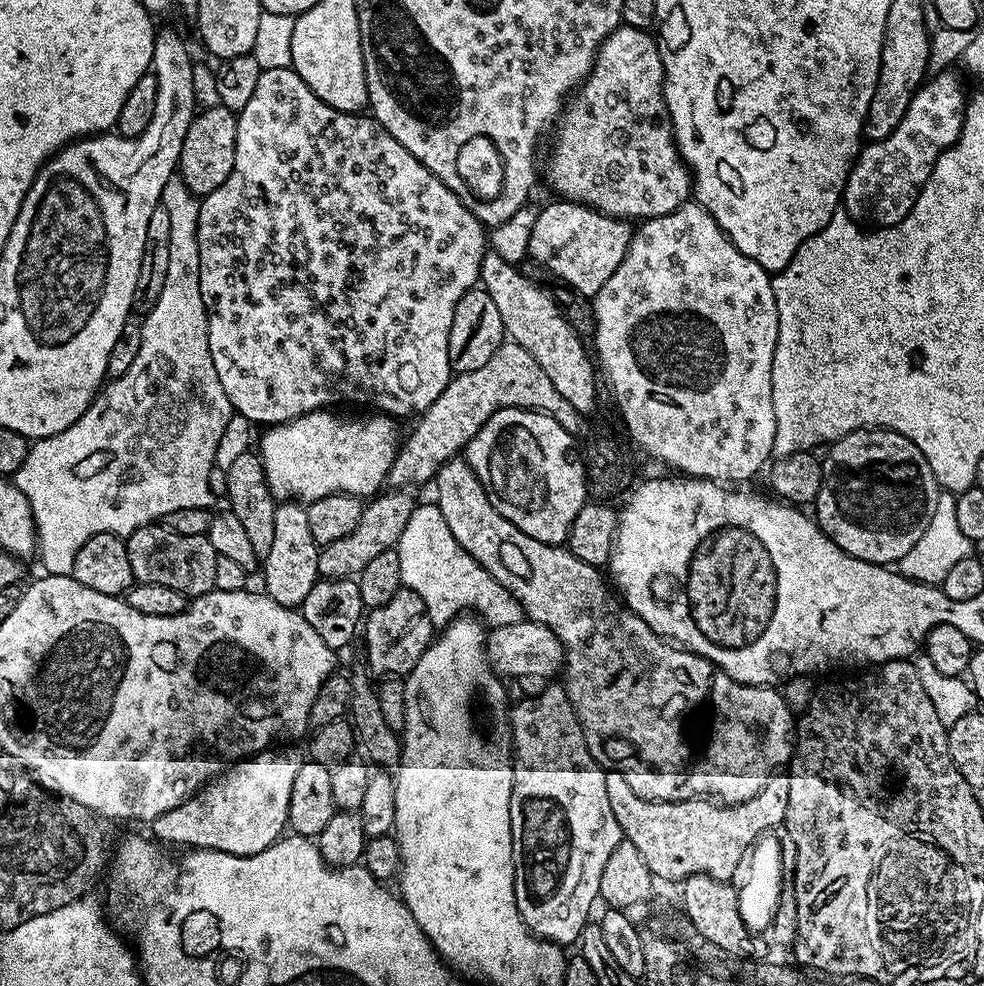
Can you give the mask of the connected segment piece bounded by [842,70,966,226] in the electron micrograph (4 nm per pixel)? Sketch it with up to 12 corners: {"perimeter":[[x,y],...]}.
{"perimeter":[[935,73],[890,138],[865,143],[843,211],[902,222],[959,138],[966,88]]}

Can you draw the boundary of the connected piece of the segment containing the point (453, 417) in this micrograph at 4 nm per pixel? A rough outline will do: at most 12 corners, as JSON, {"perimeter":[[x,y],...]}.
{"perimeter":[[505,342],[455,373],[390,466],[392,490],[435,481],[503,408],[585,417],[528,351]]}

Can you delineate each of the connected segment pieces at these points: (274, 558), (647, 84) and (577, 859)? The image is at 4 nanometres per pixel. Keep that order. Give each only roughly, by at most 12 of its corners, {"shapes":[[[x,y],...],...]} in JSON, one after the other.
{"shapes":[[[277,503],[263,591],[299,609],[321,579],[307,507]],[[621,23],[559,117],[557,197],[640,222],[693,191],[651,31]],[[563,683],[510,708],[518,914],[575,945],[624,839]]]}

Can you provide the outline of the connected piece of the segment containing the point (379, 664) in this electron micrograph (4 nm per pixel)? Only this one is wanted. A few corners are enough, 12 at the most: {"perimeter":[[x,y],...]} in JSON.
{"perimeter":[[402,586],[362,624],[369,672],[407,677],[434,639]]}

